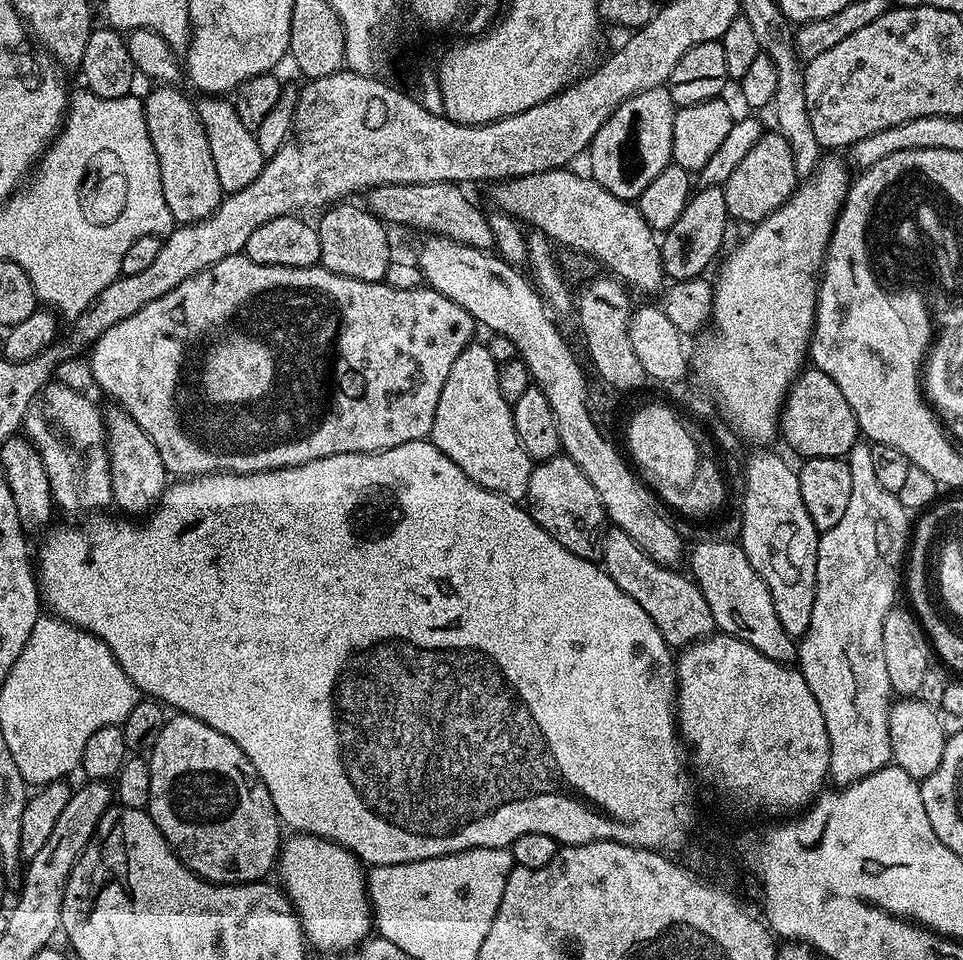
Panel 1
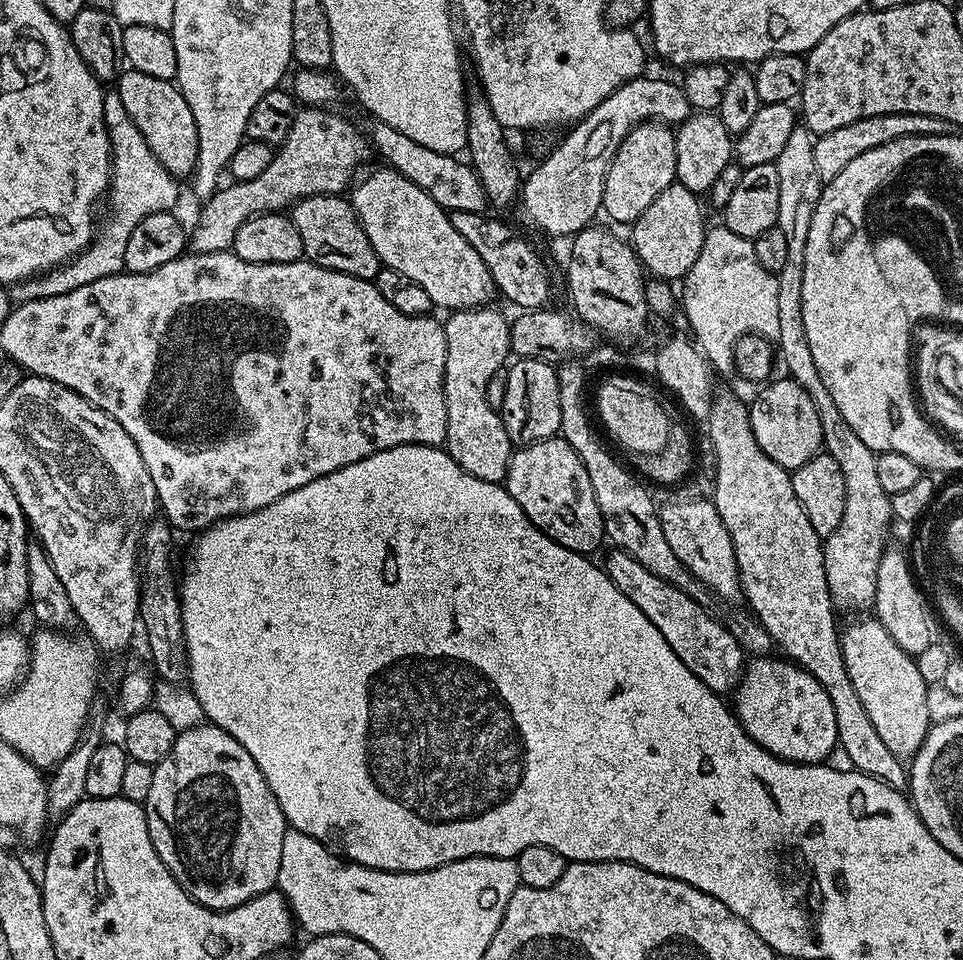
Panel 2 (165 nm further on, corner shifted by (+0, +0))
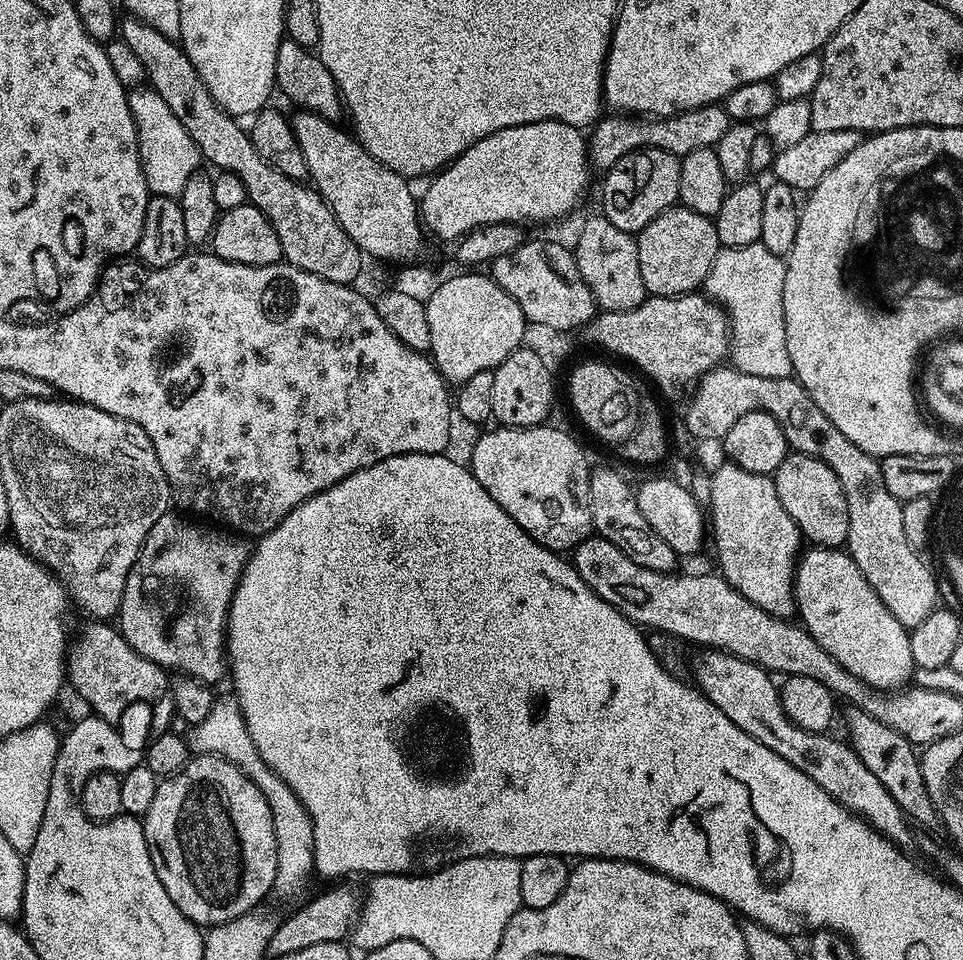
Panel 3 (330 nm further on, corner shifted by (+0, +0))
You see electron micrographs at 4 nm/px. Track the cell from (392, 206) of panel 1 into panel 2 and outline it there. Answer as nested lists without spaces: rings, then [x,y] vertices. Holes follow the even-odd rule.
[[[452,212],[452,225],[474,250],[478,250],[478,258],[486,262],[486,270],[490,270],[490,278],[494,278],[497,293],[505,296],[512,304],[517,304],[517,309],[531,310],[533,308],[543,308],[549,303],[548,299],[552,296],[552,280],[548,277],[548,268],[544,265],[542,257],[536,253],[536,248],[528,240],[523,240],[520,236],[515,236],[506,225],[500,220],[491,220],[488,214],[479,212]]]

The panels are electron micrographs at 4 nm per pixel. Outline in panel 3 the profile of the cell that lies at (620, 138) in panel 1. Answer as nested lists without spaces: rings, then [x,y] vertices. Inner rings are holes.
[[[638,148],[626,154],[613,168],[607,169],[604,180],[604,208],[602,214],[618,230],[638,234],[647,224],[654,222],[658,214],[673,207],[679,201],[678,178],[680,160],[661,148]]]

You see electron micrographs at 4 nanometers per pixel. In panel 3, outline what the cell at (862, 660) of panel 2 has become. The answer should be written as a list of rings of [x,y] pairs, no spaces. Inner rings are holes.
[[[812,546],[809,547],[809,549],[809,552],[807,549],[807,551],[801,555],[796,566],[796,612],[798,613],[799,623],[812,635],[814,642],[818,642],[818,646],[822,646],[822,650],[826,650],[826,654],[830,654],[830,658],[834,658],[843,668],[850,670],[850,674],[862,678],[862,682],[866,682],[872,689],[903,689],[914,676],[914,665],[912,663],[912,655],[910,654],[909,629],[904,628],[902,622],[898,622],[898,618],[894,618],[894,614],[890,614],[890,610],[886,610],[882,598],[878,598],[878,594],[874,594],[870,582],[866,582],[866,574],[862,574],[862,570],[858,570],[858,566],[852,561],[847,551],[838,548],[821,548],[819,546]]]

